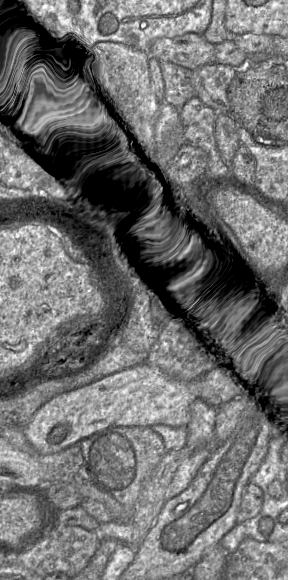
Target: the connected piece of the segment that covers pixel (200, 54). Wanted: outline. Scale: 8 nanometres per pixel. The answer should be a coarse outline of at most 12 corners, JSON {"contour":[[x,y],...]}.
{"contour":[[196,33],[158,38],[147,53],[191,71],[215,63]]}

